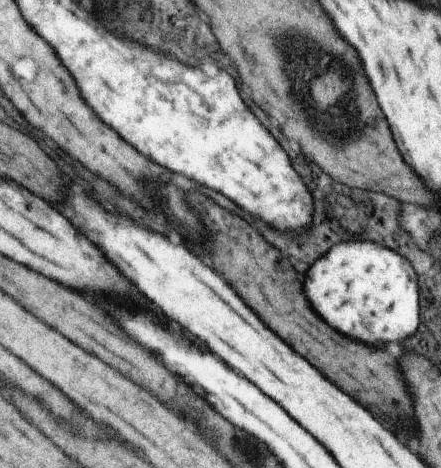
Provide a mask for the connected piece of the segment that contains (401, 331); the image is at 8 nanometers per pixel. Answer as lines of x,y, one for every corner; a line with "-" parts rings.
344,242
332,246
328,254
316,260
304,274
305,298
308,299
309,306
314,306
314,314
318,314
332,330
353,341
374,348
378,348
380,342
402,342
404,338
414,334
420,324
416,274
402,256
388,248
372,242

